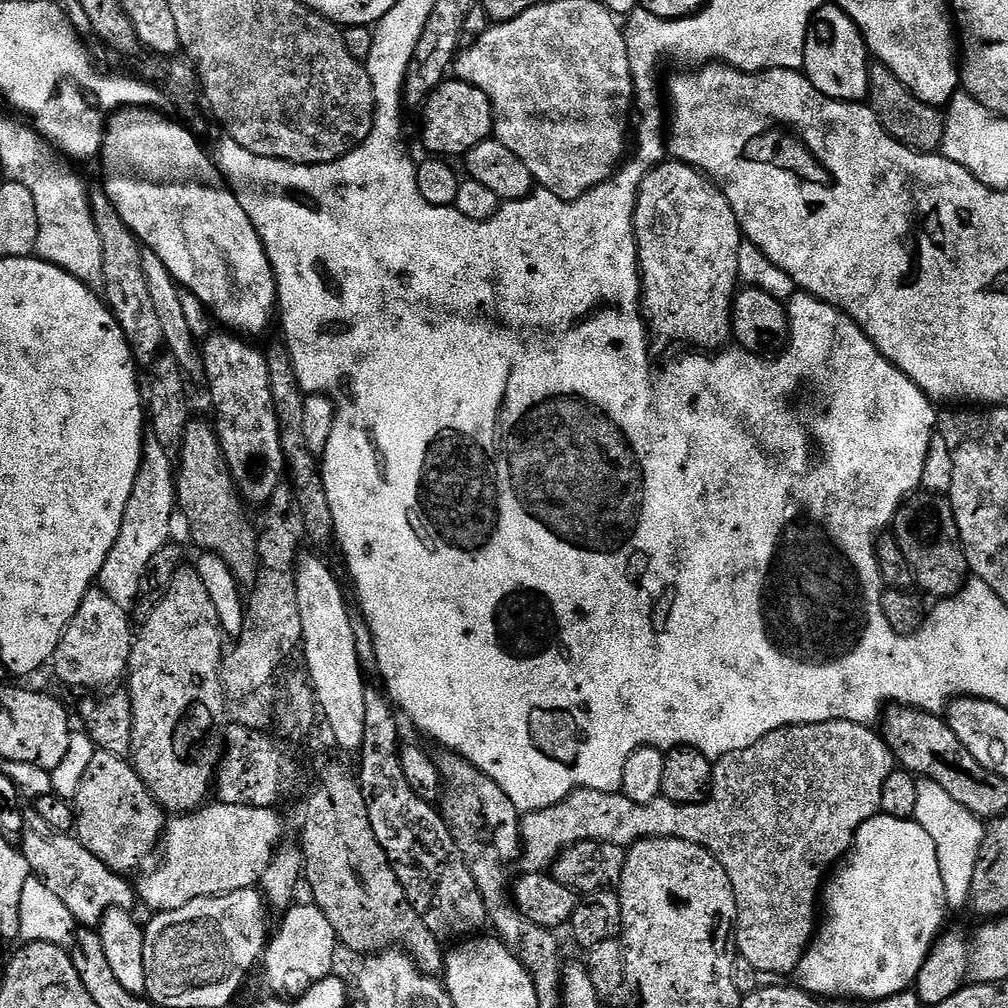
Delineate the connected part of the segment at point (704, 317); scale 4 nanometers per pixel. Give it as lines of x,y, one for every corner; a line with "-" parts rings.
669,159
648,172
640,183
634,230
640,252
642,312
651,331
664,340
693,344
696,350
723,349
733,339
732,301
740,284
738,246
742,242
738,218
734,218
726,194
696,168

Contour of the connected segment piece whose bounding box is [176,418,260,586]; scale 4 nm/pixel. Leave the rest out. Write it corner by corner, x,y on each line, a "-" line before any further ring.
189,419
184,428
184,445
178,457
178,471
176,473
176,503
179,515
184,515
184,520
188,523
188,528
192,531
192,540
204,552
214,552
221,556
234,578
242,586
252,586
259,573
260,556
257,525
248,521
248,516
244,513
246,509
245,501
239,492
236,491
236,481
232,479
232,471
228,468
228,463
224,461
224,451
220,448
220,440
216,437
215,427
204,420

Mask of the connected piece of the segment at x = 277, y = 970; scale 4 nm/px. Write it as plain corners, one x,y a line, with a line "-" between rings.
294,904
283,915
277,934
271,937
262,957
262,969
267,984
276,992
288,998
303,995
312,984
329,979
334,968
336,948
339,940
336,931
322,910
315,904

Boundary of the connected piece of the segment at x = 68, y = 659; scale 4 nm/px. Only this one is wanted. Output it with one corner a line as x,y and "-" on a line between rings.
93,590
91,592
86,593
86,595
82,598
82,606
78,606
78,610
74,614
74,618
72,621
68,623
68,628
62,634
62,638
58,642
58,646
56,647
56,655
54,657
54,665
56,664
56,676
61,680
64,684
69,684
72,688
104,688
100,690
108,690
113,686
111,684
116,684
125,679
127,670
128,670
128,659
132,656
132,645
134,643
134,628
132,632
132,624
128,621
129,613
122,606
118,606
118,602
114,602
114,598
110,598
107,596
103,590

